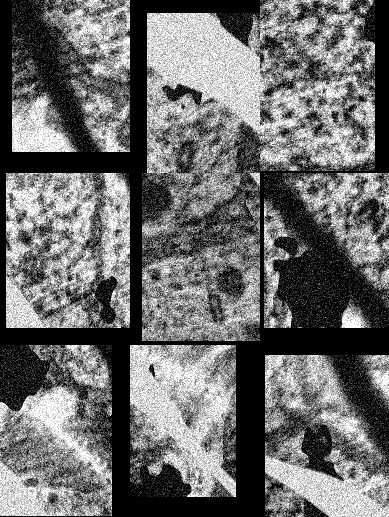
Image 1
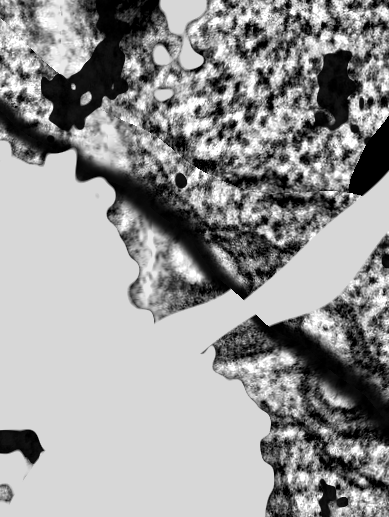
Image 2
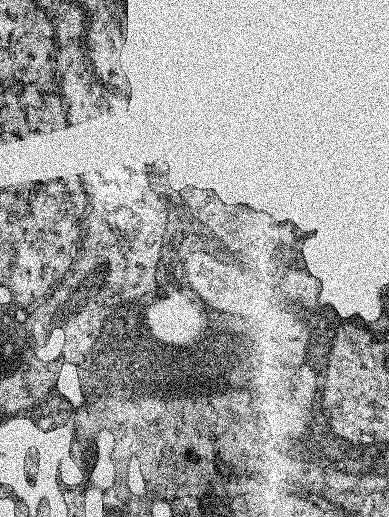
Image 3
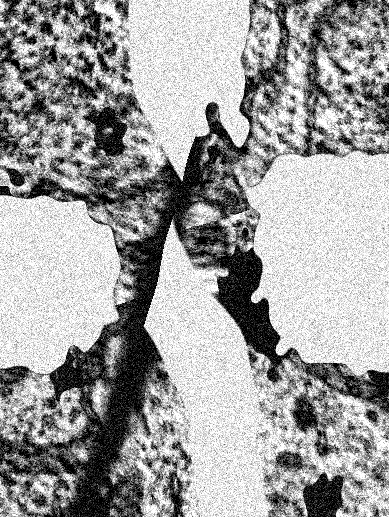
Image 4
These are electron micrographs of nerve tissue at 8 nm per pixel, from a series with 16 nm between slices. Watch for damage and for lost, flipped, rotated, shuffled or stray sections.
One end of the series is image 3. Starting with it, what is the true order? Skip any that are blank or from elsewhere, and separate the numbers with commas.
3, 2, 4, 1

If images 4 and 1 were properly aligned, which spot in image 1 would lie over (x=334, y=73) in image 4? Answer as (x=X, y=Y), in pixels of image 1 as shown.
(x=77, y=222)

